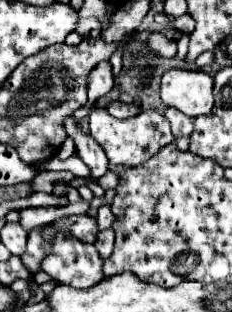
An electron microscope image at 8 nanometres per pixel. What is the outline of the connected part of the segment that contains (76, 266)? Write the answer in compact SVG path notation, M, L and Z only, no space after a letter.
M56 231L52 249L40 263L40 269L60 285L86 289L84 285L92 287L104 279L102 263L104 259L94 245L78 241L68 231Z

